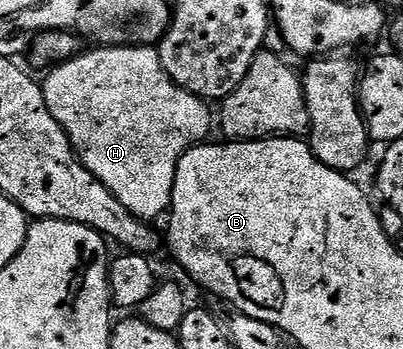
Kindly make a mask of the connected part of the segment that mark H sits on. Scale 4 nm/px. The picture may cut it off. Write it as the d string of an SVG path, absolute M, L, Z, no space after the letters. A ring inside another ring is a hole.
M103 45L50 68L41 86L49 113L65 129L79 160L138 219L156 221L171 209L175 178L181 157L189 148L206 140L211 131L211 111L206 102L181 89L165 73L154 46Z

